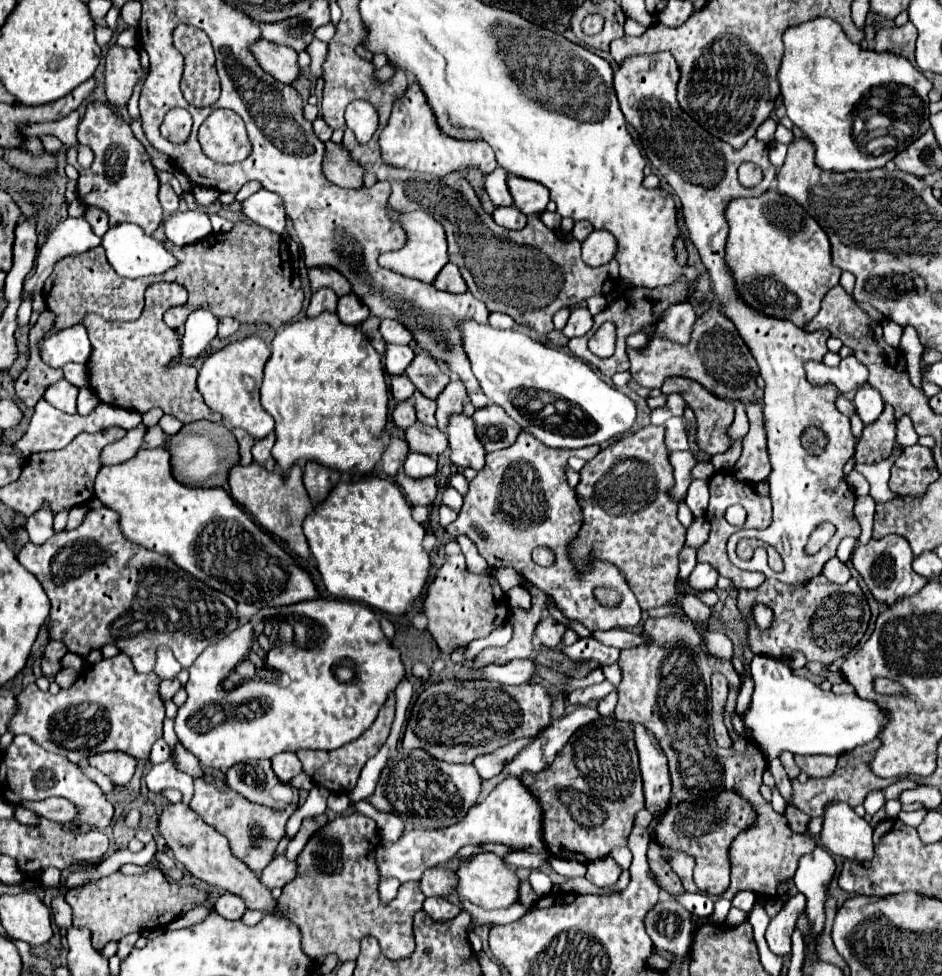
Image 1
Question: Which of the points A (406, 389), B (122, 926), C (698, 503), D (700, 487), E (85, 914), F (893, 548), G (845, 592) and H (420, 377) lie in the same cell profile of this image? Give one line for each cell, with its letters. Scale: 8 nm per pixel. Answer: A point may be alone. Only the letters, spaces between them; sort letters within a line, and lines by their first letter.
A
B E
C D
F
G
H

